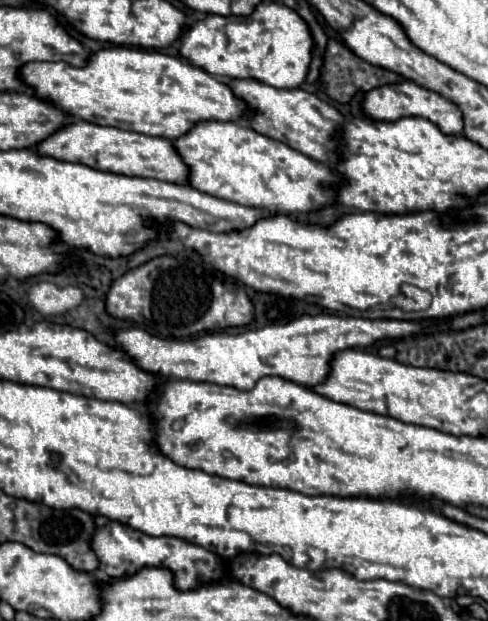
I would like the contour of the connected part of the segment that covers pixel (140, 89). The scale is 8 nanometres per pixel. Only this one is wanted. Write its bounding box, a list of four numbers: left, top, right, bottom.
[20,48,248,140]

